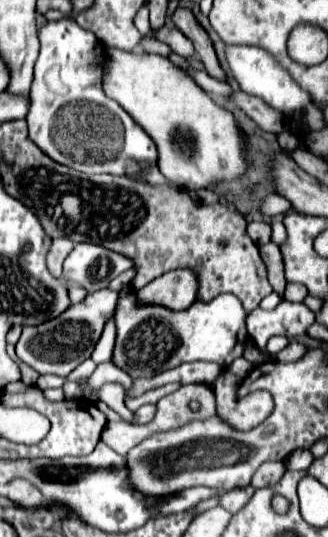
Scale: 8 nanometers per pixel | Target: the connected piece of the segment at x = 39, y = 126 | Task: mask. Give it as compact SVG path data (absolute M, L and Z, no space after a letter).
M58 20L48 22L38 32L40 38L40 56L34 66L34 80L30 90L30 112L26 116L28 130L32 142L40 146L52 160L64 164L72 170L80 170L82 174L126 174L136 176L140 168L156 164L158 150L154 140L134 122L134 118L112 98L104 94L102 86L66 86L66 82L104 82L104 62L106 48L98 42L98 38L80 28L74 20Z

